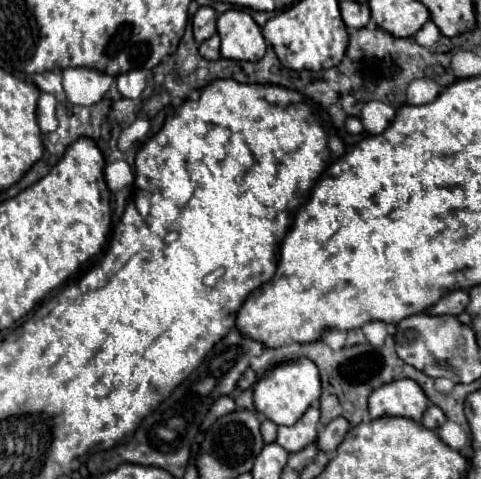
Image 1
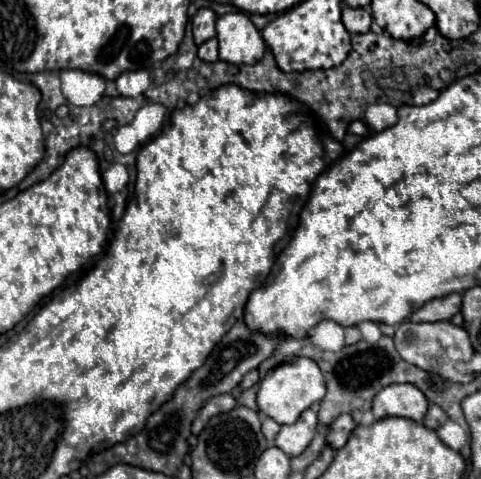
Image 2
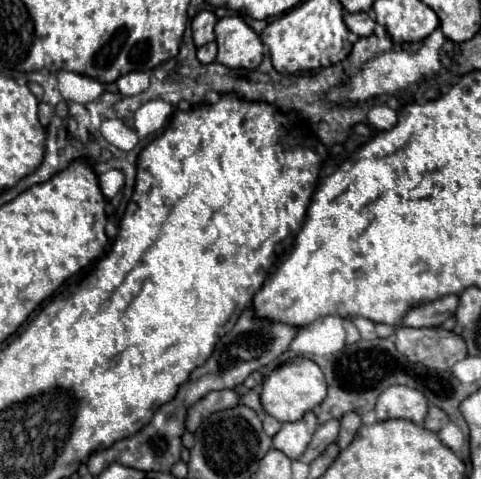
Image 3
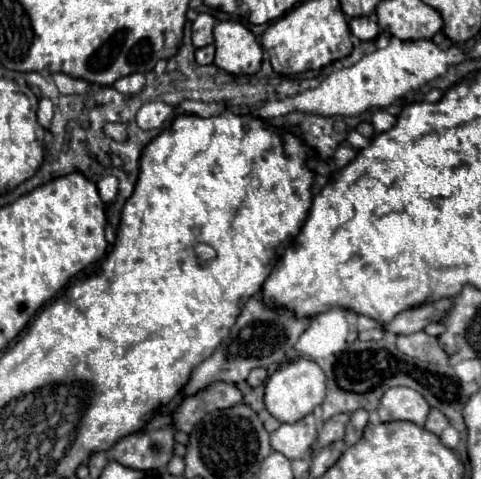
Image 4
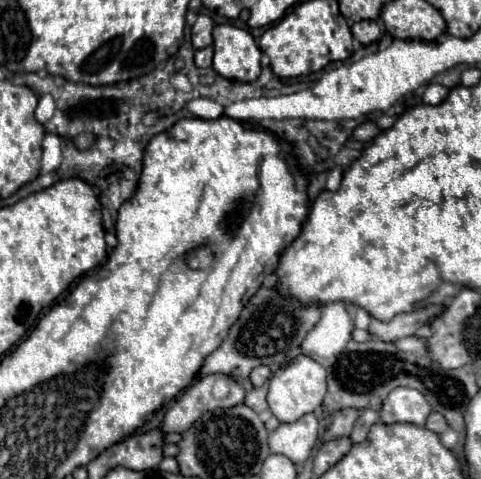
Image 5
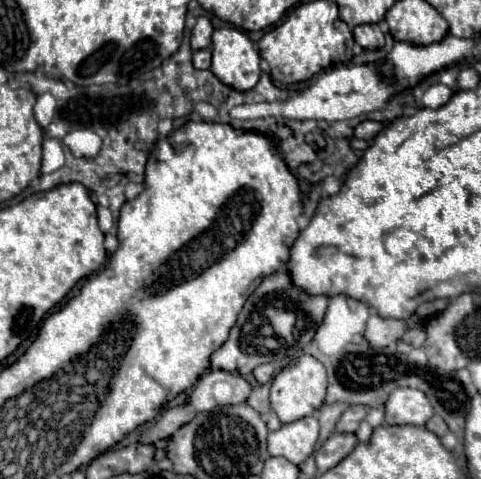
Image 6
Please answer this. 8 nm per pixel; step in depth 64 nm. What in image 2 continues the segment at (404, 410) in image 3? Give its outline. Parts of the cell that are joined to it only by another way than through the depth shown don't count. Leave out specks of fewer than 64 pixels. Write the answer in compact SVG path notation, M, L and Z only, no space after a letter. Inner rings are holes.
M390 384L388 388L382 388L372 402L376 420L386 416L402 416L414 422L422 422L426 410L428 400L414 384Z

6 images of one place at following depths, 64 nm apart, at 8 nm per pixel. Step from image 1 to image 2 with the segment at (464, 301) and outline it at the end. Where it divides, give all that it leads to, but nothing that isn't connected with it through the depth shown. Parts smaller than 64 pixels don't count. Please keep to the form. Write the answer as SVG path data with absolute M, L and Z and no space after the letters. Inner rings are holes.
M450 294L440 300L430 300L420 310L416 310L410 320L412 322L438 322L448 320L454 314L458 314L462 308L462 294Z

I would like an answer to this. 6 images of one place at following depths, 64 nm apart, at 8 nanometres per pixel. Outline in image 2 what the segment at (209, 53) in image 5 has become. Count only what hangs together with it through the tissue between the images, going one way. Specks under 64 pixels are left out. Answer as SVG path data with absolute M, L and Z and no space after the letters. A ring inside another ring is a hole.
M216 38L206 40L206 42L198 48L198 56L200 56L204 62L216 62L216 60L218 60L218 40L216 40Z

